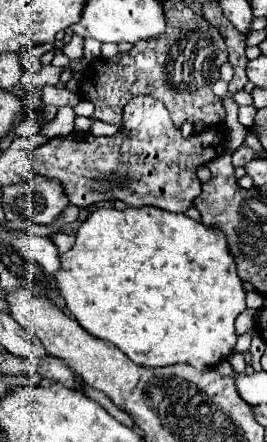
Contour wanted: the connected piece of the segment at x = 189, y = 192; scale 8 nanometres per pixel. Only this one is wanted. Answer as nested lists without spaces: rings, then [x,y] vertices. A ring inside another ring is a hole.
[[[153,96],[133,98],[125,106],[123,126],[125,128],[111,138],[97,138],[91,132],[73,132],[63,138],[51,138],[33,152],[33,170],[59,178],[69,202],[79,208],[105,200],[123,200],[127,206],[135,208],[155,206],[173,214],[187,212],[201,194],[201,182],[195,176],[195,168],[219,156],[219,150],[223,154],[223,130],[207,128],[185,140],[173,126],[167,108]],[[203,136],[205,140],[221,136],[221,144],[215,140],[211,146],[203,146]],[[131,196],[135,196],[135,202]]]

